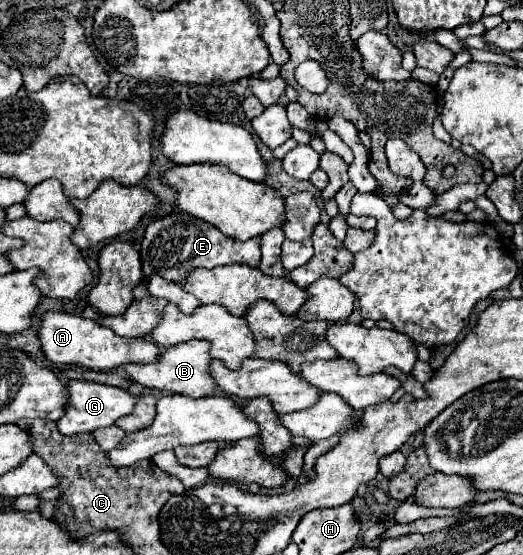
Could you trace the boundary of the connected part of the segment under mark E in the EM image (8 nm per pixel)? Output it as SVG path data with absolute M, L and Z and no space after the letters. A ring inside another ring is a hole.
M172 213L162 219L152 221L146 227L144 241L142 241L142 271L144 277L150 277L154 273L162 275L168 281L184 283L188 273L198 267L214 269L218 265L232 265L232 263L244 263L250 267L260 265L260 239L248 239L238 241L232 237L222 235L214 225L186 215L186 213Z

